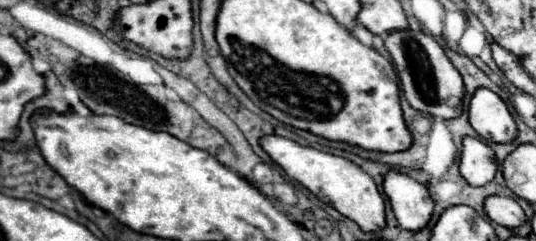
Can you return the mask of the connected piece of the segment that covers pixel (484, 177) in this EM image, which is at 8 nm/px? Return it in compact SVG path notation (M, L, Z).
M465 136L459 154L459 172L471 186L483 186L493 180L497 170L497 160L489 144L479 138Z

